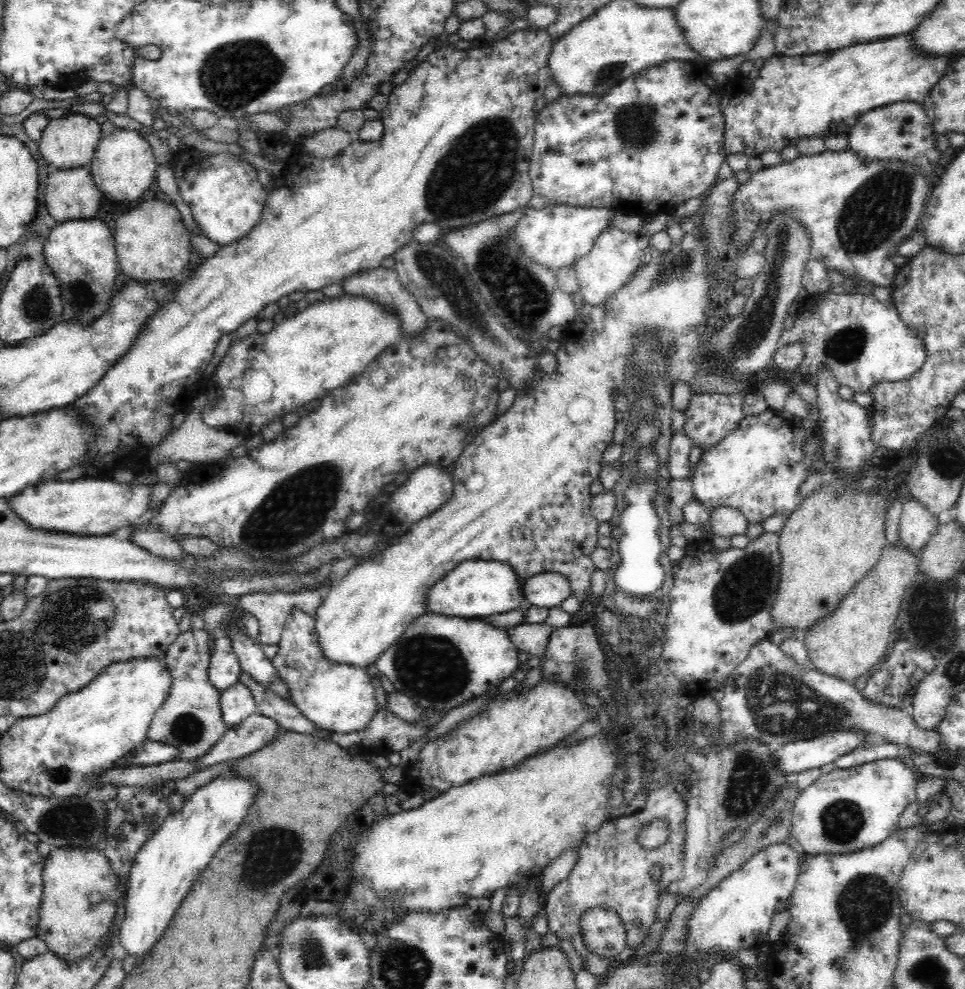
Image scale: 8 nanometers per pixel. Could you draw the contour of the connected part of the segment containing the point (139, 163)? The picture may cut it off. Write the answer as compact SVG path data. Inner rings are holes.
M119 127L100 139L100 144L88 167L97 188L100 192L104 192L108 200L114 200L114 202L136 200L138 196L142 196L146 188L150 187L150 182L156 181L155 176L157 175L153 148L143 137L142 131Z

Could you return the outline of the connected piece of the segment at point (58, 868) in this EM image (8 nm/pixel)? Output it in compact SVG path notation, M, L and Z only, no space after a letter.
M88 846L52 848L43 865L37 937L64 961L78 962L110 934L119 898L118 876L103 852L88 850Z

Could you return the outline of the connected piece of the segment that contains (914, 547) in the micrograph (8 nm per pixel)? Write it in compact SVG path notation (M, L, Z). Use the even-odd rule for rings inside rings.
M911 498L902 505L898 522L899 544L912 552L922 550L929 538L938 530L939 523L922 504Z

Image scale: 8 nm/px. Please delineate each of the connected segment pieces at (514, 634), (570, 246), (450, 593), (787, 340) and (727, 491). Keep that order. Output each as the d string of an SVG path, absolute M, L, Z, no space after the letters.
M522 623L506 627L508 638L522 652L542 657L547 648L552 626L548 623Z
M550 204L542 210L528 209L517 222L516 242L520 253L540 266L556 273L564 266L573 266L576 260L584 257L592 250L597 238L604 230L608 230L618 207L584 208Z
M476 559L458 563L428 590L427 610L429 613L472 619L520 610L524 601L526 600L520 577L511 566L504 562Z
M831 289L822 294L809 295L807 299L801 301L801 306L798 309L797 315L794 317L794 319L795 323L790 330L783 329L778 344L788 345L794 344L794 342L801 342L801 344L803 344L804 358L800 364L800 370L798 370L798 372L800 372L800 374L806 374L807 378L816 378L816 376L820 374L820 366L826 365L834 374L834 377L836 377L835 381L838 385L849 386L849 388L854 390L854 392L868 393L868 390L872 389L872 384L876 384L876 382L906 381L908 378L912 377L912 374L915 374L925 364L925 358L927 357L925 354L927 352L925 352L925 344L921 342L921 338L919 338L917 335L917 330L911 326L906 326L906 323L901 319L901 316L899 315L899 312L894 304L882 304L882 302L878 302L873 295L868 296L868 294L848 294L842 289Z
M770 408L760 414L747 416L716 446L701 454L692 477L694 498L708 509L716 509L716 506L735 508L748 522L761 523L776 514L789 516L803 500L800 486L810 476L812 467L816 465L816 457L802 450L810 436L809 431L803 426L800 417L772 411Z

